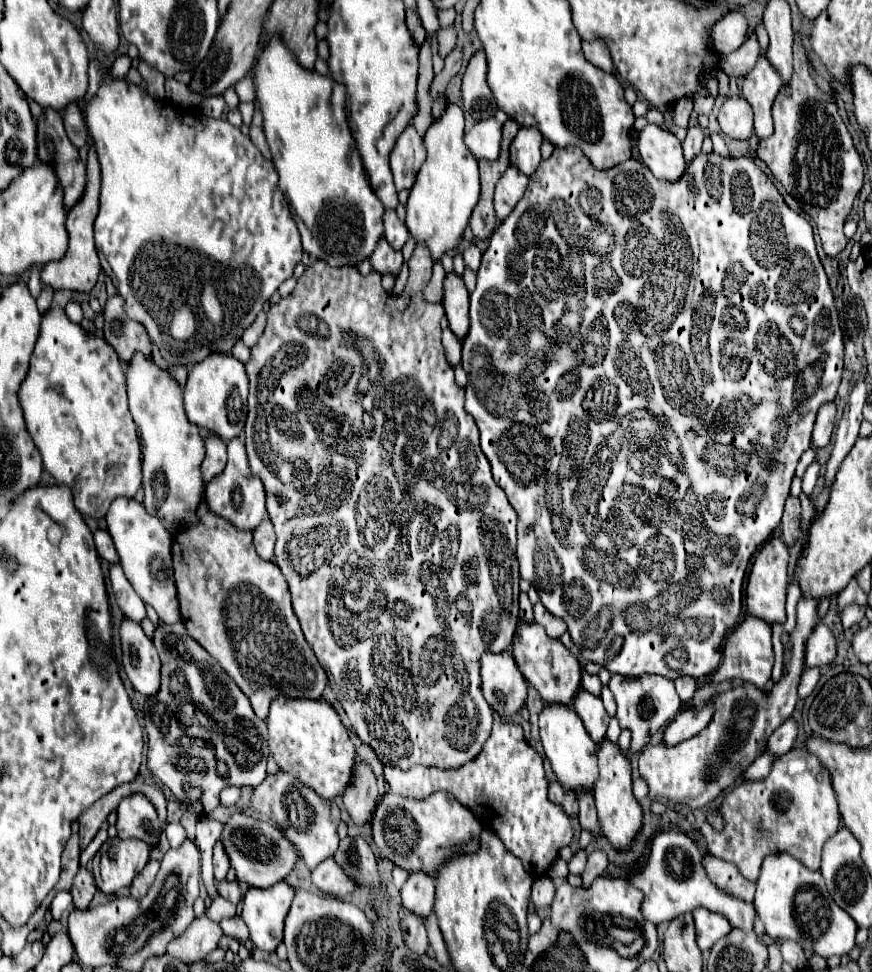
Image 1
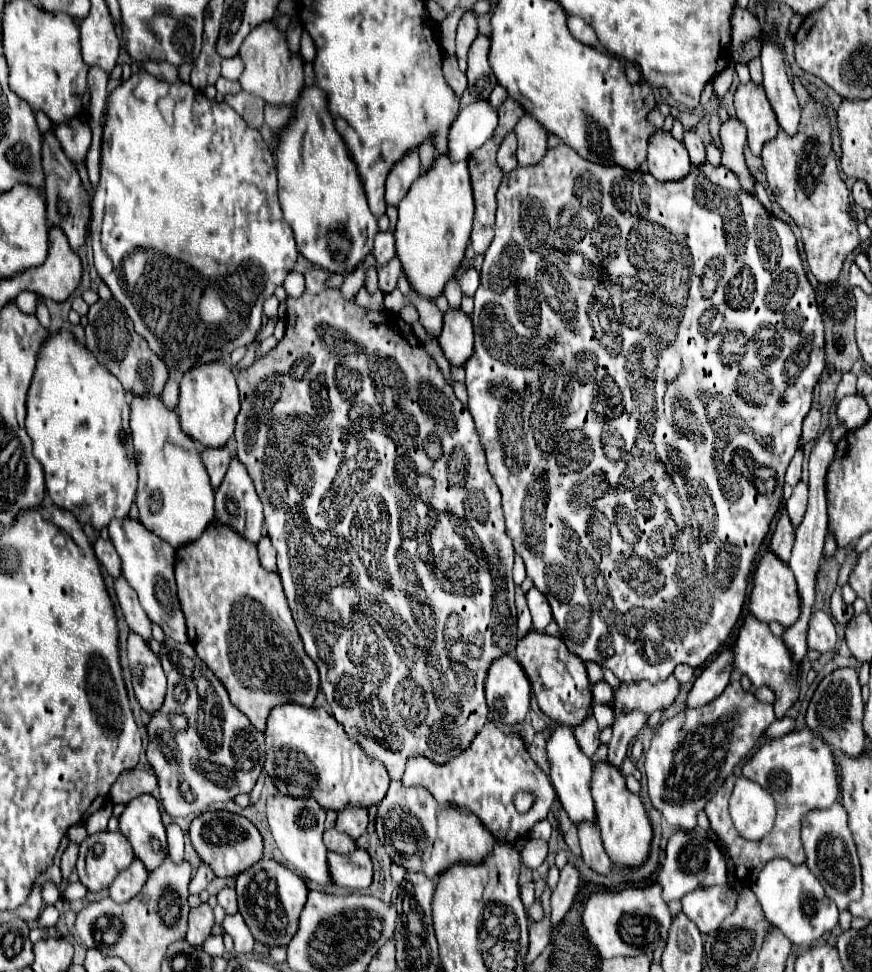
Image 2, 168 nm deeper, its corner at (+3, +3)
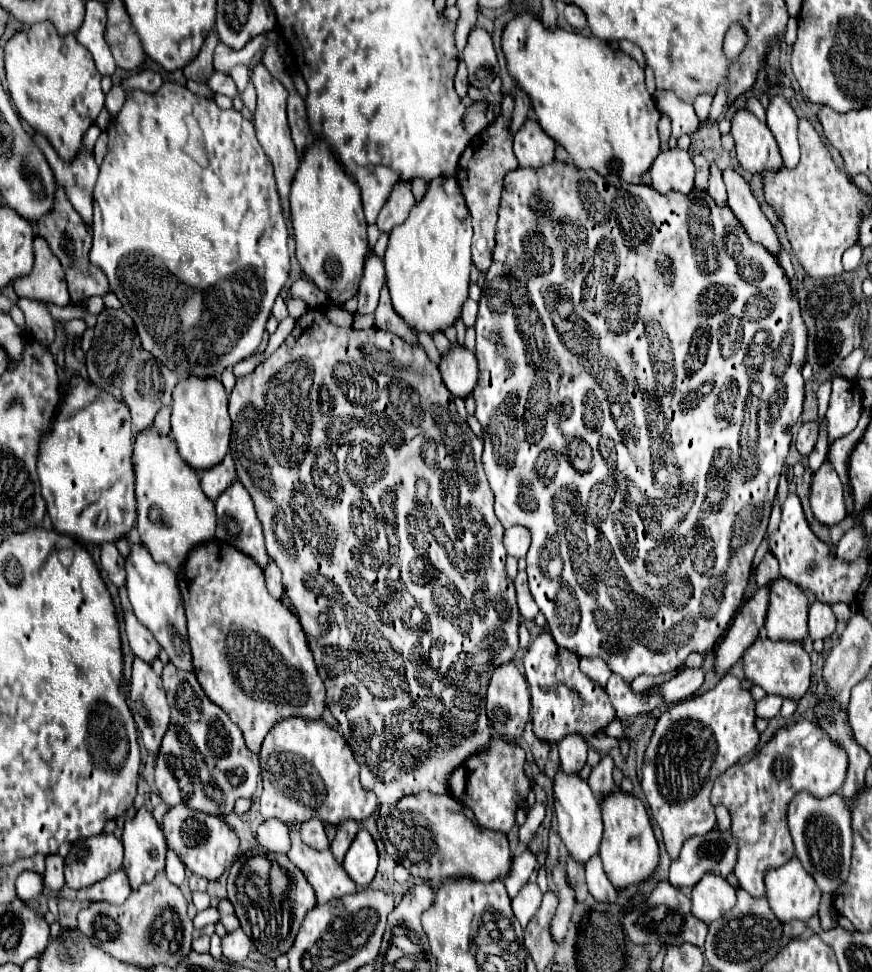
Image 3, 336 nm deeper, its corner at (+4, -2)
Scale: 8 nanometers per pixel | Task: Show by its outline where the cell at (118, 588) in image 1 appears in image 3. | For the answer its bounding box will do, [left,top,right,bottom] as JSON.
[125,613,159,665]

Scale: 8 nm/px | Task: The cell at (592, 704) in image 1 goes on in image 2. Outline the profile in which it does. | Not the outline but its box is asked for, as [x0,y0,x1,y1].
[574,712,600,758]

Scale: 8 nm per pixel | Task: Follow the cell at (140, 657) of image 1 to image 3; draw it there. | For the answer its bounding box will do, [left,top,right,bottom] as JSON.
[129,657,169,757]

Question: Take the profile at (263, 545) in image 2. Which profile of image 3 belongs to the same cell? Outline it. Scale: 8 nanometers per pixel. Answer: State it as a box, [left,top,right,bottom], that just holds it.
[265,561,285,599]

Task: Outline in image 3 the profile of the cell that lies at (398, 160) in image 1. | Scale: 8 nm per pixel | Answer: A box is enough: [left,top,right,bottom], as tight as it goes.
[377,185,415,233]

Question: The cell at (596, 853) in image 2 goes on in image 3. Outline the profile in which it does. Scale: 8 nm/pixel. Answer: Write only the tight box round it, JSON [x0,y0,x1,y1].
[585,855,617,903]

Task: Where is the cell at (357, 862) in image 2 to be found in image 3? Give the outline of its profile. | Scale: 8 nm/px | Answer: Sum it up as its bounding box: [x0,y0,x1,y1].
[343,829,379,887]

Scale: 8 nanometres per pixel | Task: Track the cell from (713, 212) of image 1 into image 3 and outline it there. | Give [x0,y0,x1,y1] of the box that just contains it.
[475,161,807,681]

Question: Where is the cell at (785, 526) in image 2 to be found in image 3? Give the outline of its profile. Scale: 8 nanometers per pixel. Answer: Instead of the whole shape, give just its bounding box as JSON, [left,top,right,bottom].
[755,553,779,587]

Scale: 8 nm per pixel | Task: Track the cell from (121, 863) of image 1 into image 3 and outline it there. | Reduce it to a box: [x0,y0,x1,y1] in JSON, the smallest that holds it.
[65,833,123,889]

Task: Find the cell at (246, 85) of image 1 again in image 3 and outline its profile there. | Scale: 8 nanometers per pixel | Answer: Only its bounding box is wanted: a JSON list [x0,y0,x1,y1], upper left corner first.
[253,63,299,219]

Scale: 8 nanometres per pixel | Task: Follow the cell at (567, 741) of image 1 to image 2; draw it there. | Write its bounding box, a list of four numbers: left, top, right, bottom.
[546,724,594,822]

